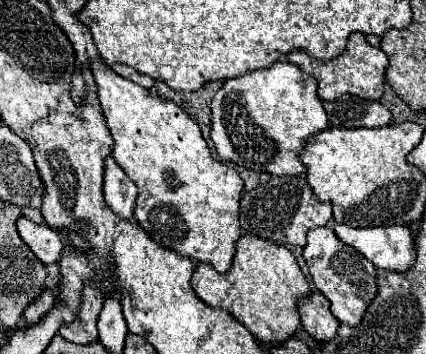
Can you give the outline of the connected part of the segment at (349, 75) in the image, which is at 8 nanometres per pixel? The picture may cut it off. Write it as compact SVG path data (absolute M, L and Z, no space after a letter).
M352 33L348 37L348 45L344 49L344 53L340 53L334 59L320 61L320 59L310 57L302 49L292 51L286 59L290 63L296 63L304 73L312 75L318 81L318 95L324 101L334 101L336 97L340 97L344 93L352 93L352 95L358 95L362 99L372 99L372 101L380 99L384 95L384 71L388 67L388 57L378 47L372 47L366 41L366 35L362 35L362 33Z

